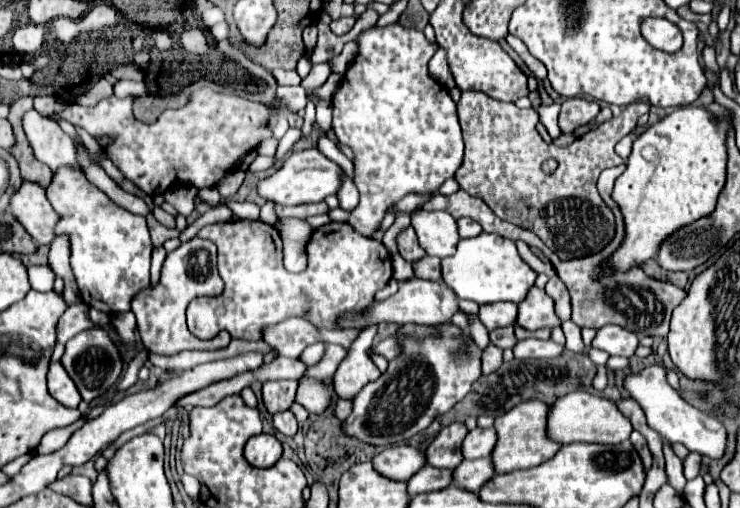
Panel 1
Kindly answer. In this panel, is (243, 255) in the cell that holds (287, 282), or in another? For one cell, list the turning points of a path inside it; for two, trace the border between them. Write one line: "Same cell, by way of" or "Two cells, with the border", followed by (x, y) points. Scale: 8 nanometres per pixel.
Same cell, by way of (265, 270)

